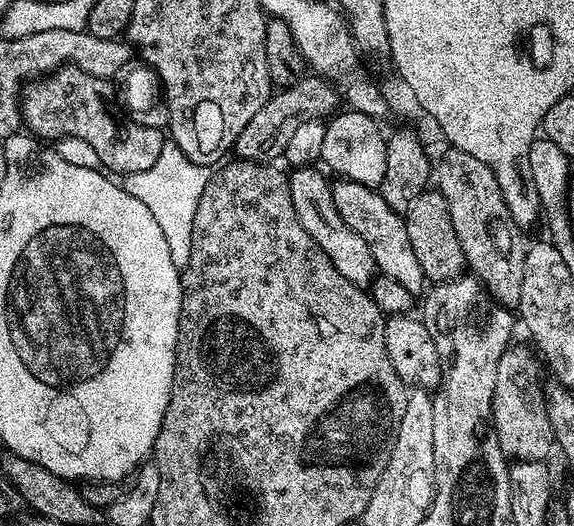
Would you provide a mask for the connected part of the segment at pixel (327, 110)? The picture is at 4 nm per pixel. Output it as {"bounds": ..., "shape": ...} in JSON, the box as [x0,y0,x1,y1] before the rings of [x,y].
{"bounds":[233,76,339,163],"shape":[[[307,76],[295,86],[271,93],[264,108],[260,108],[260,112],[256,112],[256,116],[252,116],[248,124],[244,124],[244,132],[240,132],[240,136],[234,141],[233,153],[243,162],[273,163],[278,160],[274,158],[281,159],[285,155],[288,140],[295,134],[296,128],[300,128],[300,124],[308,124],[310,120],[321,122],[329,119],[339,106],[339,91],[331,83],[326,81],[318,86],[318,76]]]}

